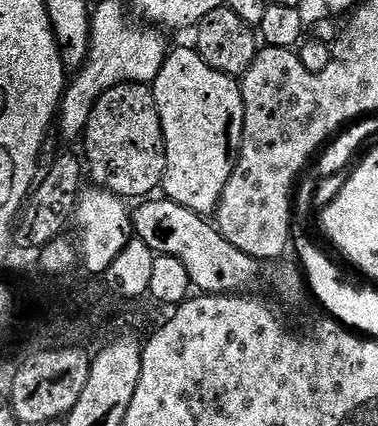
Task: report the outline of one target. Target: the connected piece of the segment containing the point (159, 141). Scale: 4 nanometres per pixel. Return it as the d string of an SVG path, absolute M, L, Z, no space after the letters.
M116 85L104 93L85 124L84 141L88 176L99 188L114 193L114 198L145 199L162 188L167 155L159 107L149 85Z

